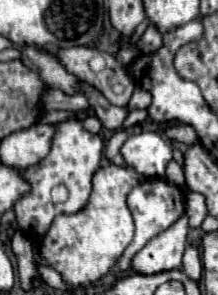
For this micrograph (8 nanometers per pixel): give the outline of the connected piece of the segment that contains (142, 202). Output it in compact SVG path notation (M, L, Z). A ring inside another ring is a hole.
M158 176L146 178L142 184L138 184L128 196L128 208L134 216L134 222L136 222L136 234L134 234L132 244L124 250L122 258L118 260L118 268L122 272L130 270L130 258L134 258L134 254L138 250L142 250L142 246L146 246L146 242L150 242L150 238L158 236L168 226L172 226L184 214L184 206L186 206L186 196L182 194L182 190L178 186L166 182L164 178L158 178Z

